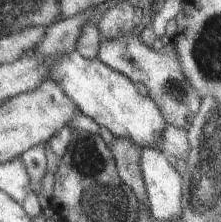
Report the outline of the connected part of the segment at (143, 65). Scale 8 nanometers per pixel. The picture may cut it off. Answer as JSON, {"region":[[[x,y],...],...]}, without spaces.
{"region":[[[132,32],[118,39],[102,37],[97,58],[104,65],[123,73],[133,82],[145,85],[147,96],[158,106],[167,123],[187,130],[192,118],[200,109],[202,97],[194,91],[194,87],[190,87],[190,83],[182,75],[178,53],[174,51],[174,47],[166,46],[159,51],[154,51],[153,48],[146,47],[140,40],[140,35]]]}

